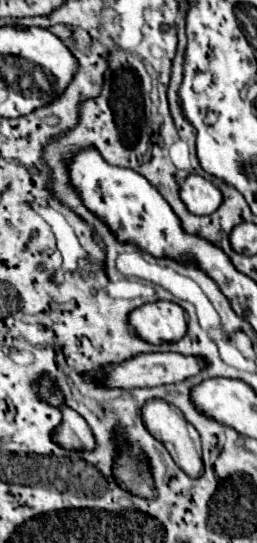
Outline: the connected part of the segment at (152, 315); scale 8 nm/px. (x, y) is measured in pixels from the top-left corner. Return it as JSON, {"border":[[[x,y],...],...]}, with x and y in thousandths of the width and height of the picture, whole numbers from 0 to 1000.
{"border":[[[591,556],[498,578],[506,604],[576,634],[693,630],[724,615],[724,575],[677,556]]]}

